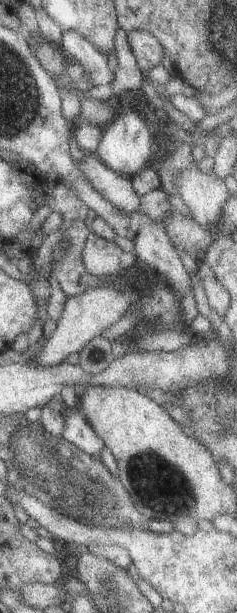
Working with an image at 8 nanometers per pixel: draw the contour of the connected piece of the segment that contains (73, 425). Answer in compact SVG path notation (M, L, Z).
M77 408L67 409L63 416L64 425L60 437L74 444L84 453L99 456L100 450L104 447L104 442L93 432L82 412Z

